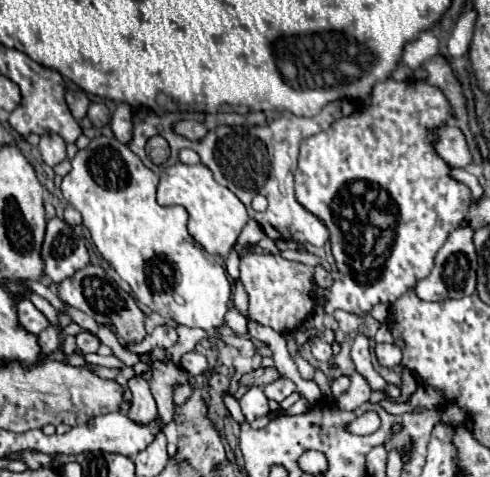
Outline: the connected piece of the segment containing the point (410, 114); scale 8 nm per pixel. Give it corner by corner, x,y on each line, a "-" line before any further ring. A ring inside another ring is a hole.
388,77
386,81
380,81
374,85
372,89
372,107
362,109
356,115
338,119
336,123
332,123
332,127
328,127
326,131
320,131
318,135
312,135
308,139
304,139
304,143
300,145
300,157
298,157
298,169
294,173
296,179
296,199
316,217
320,217
324,221
324,225
330,231
330,243
332,243
332,255
336,259
336,267
340,271
340,277
334,281
334,285
330,287
330,295
328,295
328,305
326,311
334,311
334,309
344,309
344,311
352,311
356,315
364,315
368,313
376,303
394,303
400,295
404,295
410,287
416,285
416,281
424,279
432,267
434,267
434,255
436,251
444,245
444,239
448,237
448,233
452,229
456,229
458,225
464,223
464,215
468,211
468,205
472,201
470,189
464,187
462,183
456,183
448,171
450,165
446,165
434,151
434,137
432,137
432,129
440,127
446,123
446,117
450,117
450,105
446,101
446,97
442,95
440,89
428,85
426,81
396,81
392,77

